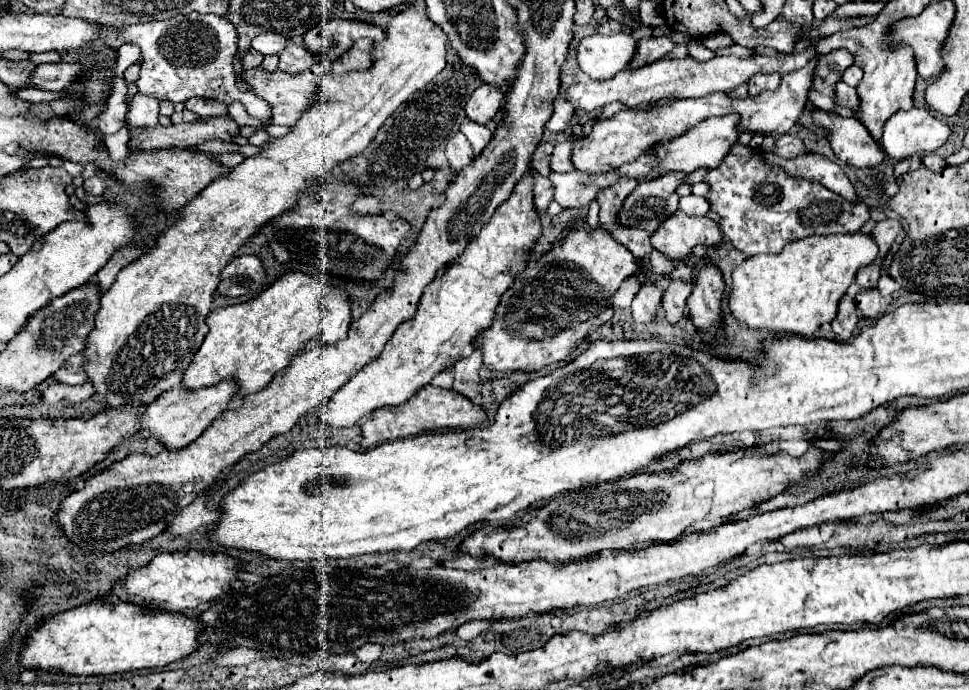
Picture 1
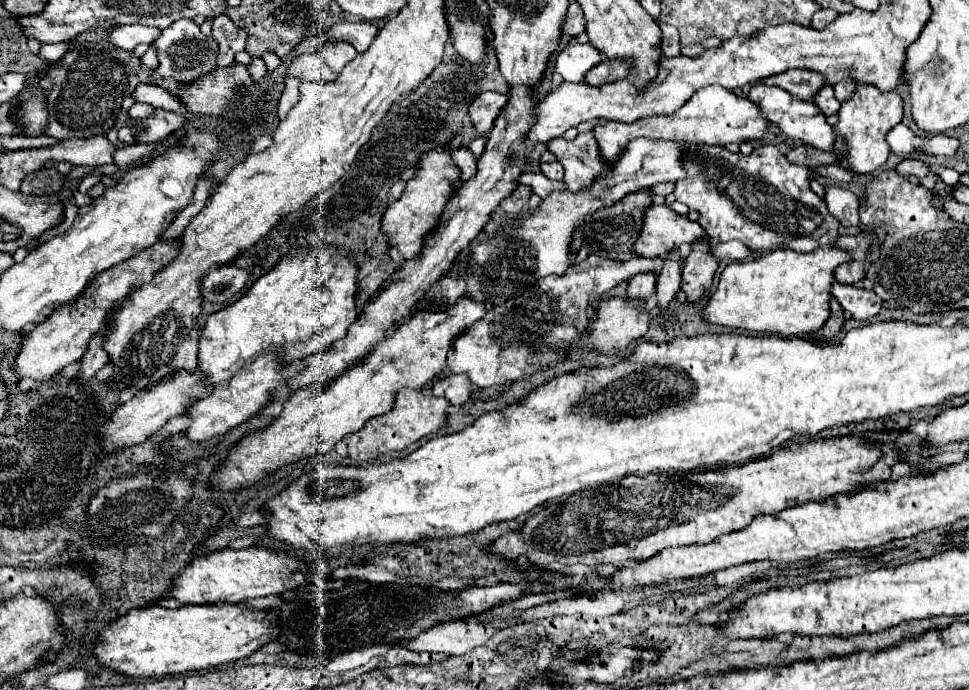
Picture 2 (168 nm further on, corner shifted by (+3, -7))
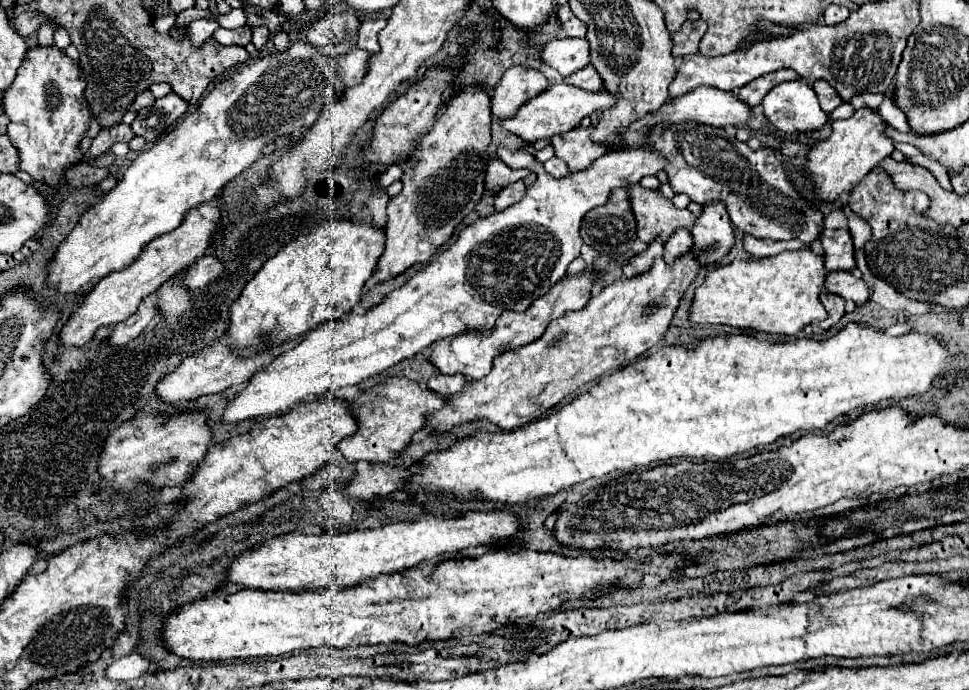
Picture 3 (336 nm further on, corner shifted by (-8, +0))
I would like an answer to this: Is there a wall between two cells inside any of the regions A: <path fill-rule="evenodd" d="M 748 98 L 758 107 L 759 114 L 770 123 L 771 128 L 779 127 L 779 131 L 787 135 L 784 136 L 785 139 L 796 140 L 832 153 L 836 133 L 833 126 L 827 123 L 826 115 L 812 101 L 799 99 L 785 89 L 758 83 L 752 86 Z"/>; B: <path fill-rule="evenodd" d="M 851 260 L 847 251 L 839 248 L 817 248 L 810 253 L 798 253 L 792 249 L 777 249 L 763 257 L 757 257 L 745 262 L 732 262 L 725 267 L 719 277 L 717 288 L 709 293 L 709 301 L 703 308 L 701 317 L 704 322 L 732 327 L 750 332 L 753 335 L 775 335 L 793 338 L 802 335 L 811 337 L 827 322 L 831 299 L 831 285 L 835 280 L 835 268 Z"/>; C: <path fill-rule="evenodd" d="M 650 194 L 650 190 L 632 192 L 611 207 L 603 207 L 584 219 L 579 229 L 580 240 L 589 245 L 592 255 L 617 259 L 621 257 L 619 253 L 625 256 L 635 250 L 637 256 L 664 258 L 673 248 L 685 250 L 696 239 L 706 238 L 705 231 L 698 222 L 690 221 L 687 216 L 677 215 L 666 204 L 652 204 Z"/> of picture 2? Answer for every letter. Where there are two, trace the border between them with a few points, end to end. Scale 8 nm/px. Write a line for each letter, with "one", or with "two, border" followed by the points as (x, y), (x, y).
A: one
B: one
C: two, border (652, 204), (648, 205), (642, 213), (640, 231), (635, 240), (634, 249)

